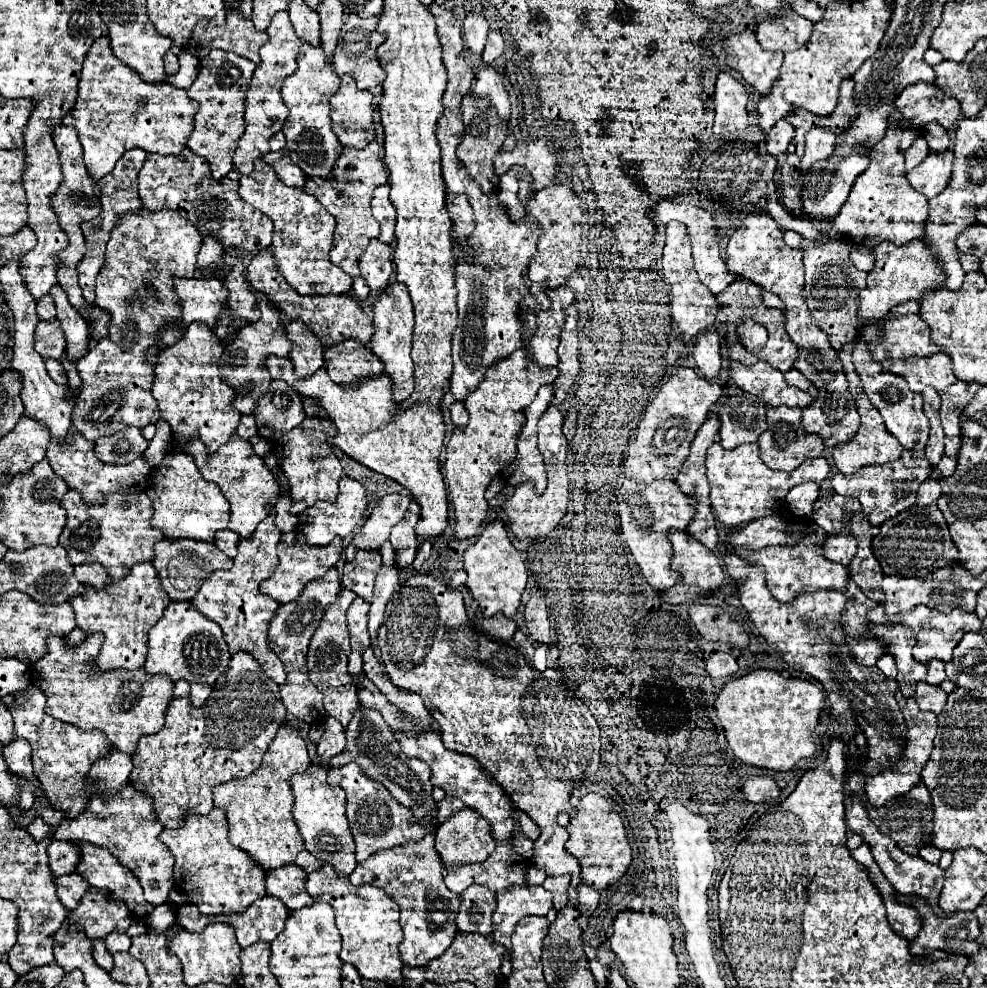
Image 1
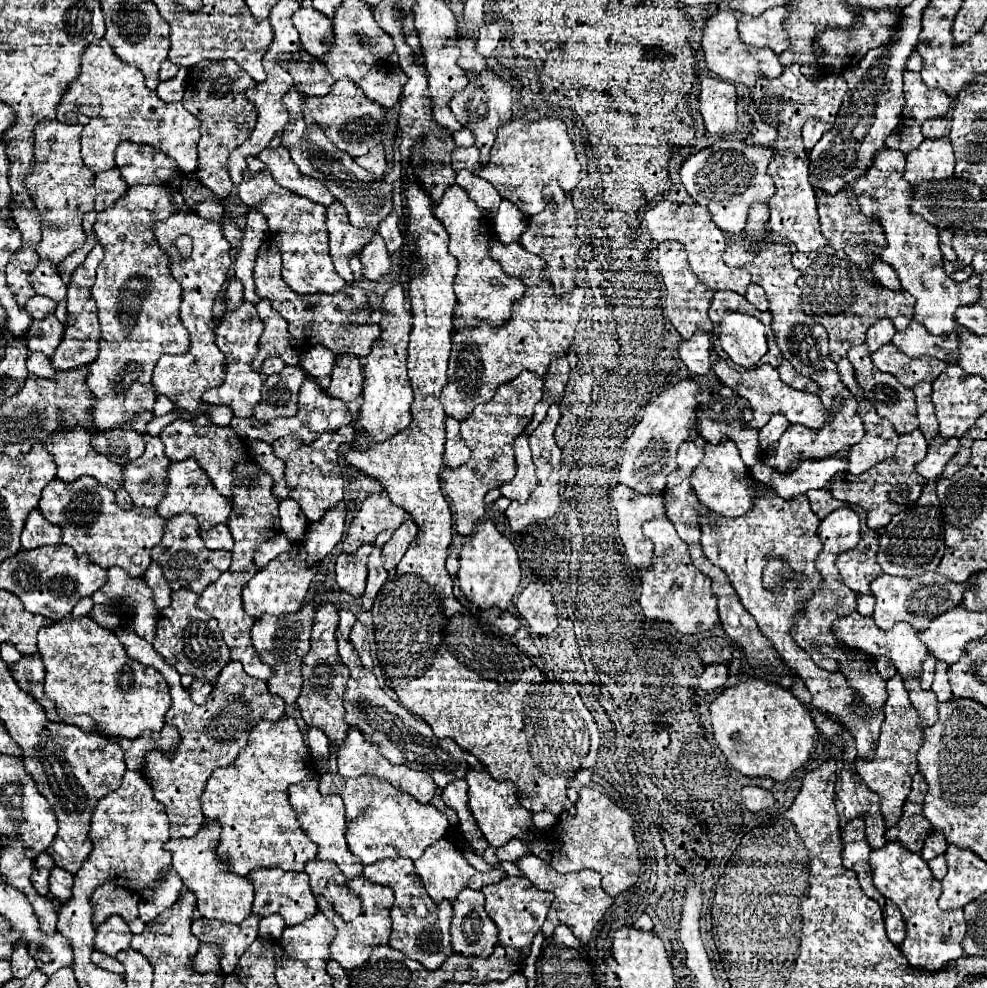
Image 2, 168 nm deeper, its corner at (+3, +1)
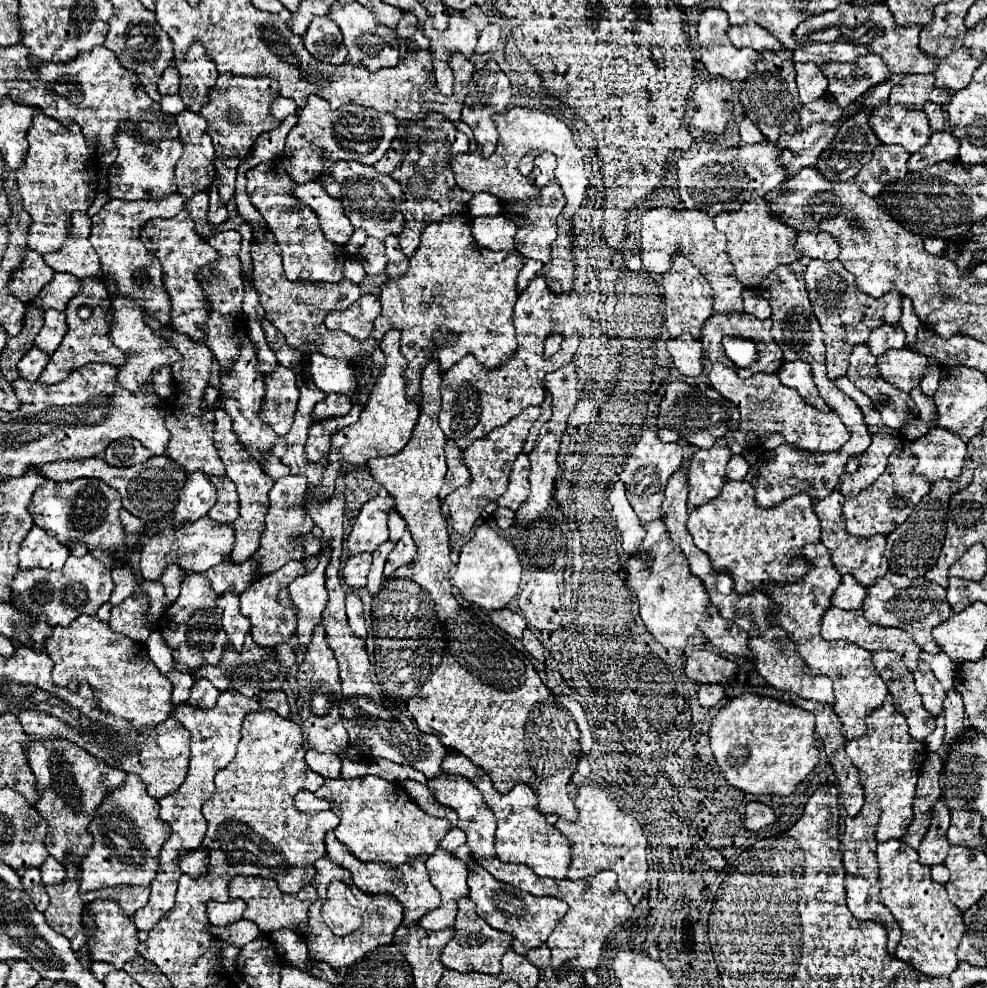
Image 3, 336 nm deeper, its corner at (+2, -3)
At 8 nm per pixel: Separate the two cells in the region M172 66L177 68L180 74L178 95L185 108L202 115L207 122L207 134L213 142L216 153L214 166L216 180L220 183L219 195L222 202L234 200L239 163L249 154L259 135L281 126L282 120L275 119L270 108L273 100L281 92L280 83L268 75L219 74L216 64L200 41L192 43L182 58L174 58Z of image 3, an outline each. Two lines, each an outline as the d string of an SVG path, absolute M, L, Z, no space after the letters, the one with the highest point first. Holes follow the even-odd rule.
M200 41L189 46L182 58L174 58L172 66L180 74L179 94L185 108L200 114L200 110L209 101L210 88L216 85L221 74L216 64L208 55L208 51Z
M221 75L216 85L210 88L209 101L203 105L200 115L207 122L207 134L214 145L214 166L216 180L220 183L219 195L222 202L234 200L239 163L243 162L254 147L257 137L281 126L282 120L275 119L270 108L280 92L280 83L268 75Z

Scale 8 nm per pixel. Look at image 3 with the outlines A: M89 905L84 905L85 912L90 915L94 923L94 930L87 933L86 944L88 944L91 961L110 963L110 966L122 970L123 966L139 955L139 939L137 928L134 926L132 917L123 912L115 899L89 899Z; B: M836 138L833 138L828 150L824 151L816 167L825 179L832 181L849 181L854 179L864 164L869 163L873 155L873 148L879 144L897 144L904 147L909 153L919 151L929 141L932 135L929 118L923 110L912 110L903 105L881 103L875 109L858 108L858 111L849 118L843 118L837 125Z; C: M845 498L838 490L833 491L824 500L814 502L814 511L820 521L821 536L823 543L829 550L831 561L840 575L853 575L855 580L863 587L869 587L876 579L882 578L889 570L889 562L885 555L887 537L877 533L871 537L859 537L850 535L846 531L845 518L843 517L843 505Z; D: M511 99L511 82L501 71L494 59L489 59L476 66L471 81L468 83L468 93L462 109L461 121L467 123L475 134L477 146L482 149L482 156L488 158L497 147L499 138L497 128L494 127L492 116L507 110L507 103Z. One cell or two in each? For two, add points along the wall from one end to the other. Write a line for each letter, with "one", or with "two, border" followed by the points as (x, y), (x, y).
A: one
B: two, border (870, 110), (868, 117), (869, 128), (880, 143)
C: one
D: one

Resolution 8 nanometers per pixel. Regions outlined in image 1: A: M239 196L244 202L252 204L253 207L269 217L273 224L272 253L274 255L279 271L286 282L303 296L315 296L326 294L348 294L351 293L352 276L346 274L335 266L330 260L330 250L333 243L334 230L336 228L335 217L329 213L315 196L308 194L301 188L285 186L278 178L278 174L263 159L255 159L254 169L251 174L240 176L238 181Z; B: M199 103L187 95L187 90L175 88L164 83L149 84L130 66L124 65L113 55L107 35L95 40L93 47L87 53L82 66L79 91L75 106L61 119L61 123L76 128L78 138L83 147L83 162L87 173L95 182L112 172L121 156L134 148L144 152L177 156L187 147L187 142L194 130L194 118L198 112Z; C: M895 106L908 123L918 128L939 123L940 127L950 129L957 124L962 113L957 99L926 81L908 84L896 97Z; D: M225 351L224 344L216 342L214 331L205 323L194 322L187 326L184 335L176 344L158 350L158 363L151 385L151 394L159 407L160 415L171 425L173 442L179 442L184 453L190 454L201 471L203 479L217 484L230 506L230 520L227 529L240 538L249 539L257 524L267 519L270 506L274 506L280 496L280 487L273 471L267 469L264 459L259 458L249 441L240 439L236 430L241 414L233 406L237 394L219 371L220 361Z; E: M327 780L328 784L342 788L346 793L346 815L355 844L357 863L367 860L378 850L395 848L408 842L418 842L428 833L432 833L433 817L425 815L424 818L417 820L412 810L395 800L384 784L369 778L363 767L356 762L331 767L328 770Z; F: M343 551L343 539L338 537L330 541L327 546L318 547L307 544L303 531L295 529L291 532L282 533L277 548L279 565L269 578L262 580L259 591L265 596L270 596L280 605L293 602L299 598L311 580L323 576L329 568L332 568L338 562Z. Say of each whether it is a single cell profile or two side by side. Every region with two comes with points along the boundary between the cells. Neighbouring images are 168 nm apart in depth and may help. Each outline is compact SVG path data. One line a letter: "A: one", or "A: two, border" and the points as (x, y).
A: one
B: one
C: one
D: two, border (235, 433), (214, 451), (209, 451), (196, 436), (189, 439), (182, 447)
E: one
F: one

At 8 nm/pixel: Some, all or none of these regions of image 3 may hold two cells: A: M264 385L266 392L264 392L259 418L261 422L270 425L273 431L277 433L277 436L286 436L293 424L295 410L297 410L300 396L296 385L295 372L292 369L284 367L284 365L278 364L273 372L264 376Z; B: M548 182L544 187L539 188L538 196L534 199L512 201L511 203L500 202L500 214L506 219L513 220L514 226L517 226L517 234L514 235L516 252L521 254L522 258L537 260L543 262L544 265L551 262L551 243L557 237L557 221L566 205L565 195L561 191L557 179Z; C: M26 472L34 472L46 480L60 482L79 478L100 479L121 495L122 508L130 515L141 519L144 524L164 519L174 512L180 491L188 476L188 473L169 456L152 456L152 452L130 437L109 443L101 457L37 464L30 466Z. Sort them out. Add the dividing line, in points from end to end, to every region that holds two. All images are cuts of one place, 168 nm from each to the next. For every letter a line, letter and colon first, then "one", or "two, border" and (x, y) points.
A: one
B: one
C: two, border (101, 456), (112, 466), (129, 466), (142, 462), (152, 456)

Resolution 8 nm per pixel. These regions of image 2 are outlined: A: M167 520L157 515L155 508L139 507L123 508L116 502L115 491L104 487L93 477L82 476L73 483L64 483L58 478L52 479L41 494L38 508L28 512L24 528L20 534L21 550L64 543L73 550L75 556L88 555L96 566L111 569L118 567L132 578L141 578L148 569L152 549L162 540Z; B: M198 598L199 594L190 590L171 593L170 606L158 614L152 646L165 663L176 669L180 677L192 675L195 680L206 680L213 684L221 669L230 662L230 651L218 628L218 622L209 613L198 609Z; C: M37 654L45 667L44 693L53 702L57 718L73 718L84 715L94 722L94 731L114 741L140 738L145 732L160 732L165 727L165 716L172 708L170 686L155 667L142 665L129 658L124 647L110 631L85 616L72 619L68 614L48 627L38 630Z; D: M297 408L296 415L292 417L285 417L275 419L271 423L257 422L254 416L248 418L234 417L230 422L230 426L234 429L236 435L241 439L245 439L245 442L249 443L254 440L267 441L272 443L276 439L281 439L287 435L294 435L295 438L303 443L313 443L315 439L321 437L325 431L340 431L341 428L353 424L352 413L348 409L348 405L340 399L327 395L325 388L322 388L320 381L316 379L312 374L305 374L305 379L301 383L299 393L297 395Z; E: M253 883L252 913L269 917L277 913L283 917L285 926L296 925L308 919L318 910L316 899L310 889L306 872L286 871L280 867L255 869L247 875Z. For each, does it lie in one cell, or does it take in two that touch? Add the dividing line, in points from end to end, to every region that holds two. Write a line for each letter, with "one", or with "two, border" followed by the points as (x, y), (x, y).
A: two, border (39, 507), (39, 511), (46, 518), (61, 528), (61, 542)
B: one
C: one
D: one
E: one

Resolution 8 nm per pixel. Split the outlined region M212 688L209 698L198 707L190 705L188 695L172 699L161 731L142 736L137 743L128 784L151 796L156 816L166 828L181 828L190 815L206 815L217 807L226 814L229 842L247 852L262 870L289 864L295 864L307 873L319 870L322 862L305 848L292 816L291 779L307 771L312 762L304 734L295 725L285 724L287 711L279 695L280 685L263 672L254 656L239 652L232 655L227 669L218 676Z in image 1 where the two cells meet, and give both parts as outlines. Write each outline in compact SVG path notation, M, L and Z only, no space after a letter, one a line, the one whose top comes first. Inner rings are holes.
M247 652L232 655L227 669L218 676L212 688L209 698L198 707L190 705L188 695L172 699L161 731L142 736L132 755L133 771L128 784L151 796L158 820L169 829L181 828L190 815L209 814L214 809L213 787L255 772L278 728L285 724L287 711L279 695L280 685L273 682L254 656Z
M282 724L275 739L265 751L262 764L245 778L229 780L213 787L214 807L224 811L228 822L228 839L262 870L274 870L295 864L311 873L321 868L322 862L305 848L292 816L294 797L291 779L307 771L309 760L304 734L295 725Z

